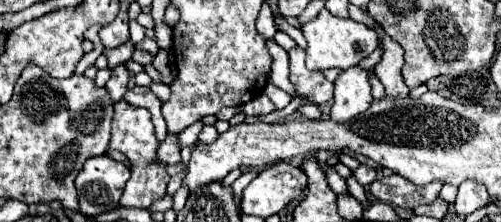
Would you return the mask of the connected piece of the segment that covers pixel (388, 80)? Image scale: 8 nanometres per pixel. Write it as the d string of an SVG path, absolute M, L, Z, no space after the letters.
M384 35L382 45L386 49L386 55L382 55L382 61L376 65L376 75L386 87L386 95L392 97L406 97L410 93L408 85L402 77L402 65L404 65L404 49L390 39L390 35Z

